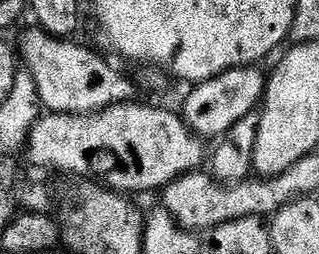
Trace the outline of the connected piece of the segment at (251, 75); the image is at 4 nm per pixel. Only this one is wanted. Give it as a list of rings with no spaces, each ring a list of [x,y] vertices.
[[[258,66],[233,68],[217,80],[208,80],[205,84],[197,85],[191,91],[194,93],[187,95],[184,100],[184,119],[191,132],[199,138],[222,138],[249,112],[255,111],[263,99],[268,79],[267,73],[262,73],[260,69]]]

